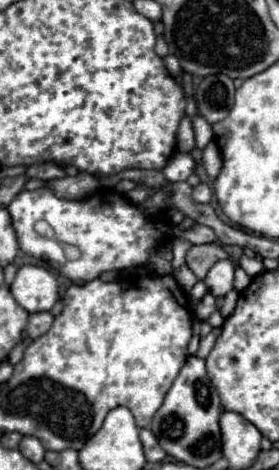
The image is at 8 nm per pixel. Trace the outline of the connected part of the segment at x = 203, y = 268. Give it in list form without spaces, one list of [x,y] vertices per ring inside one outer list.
[[[203,244],[203,246],[193,246],[187,254],[187,266],[193,270],[193,274],[199,278],[199,280],[205,280],[209,268],[223,260],[223,258],[229,258],[223,250],[223,246],[219,244]]]

